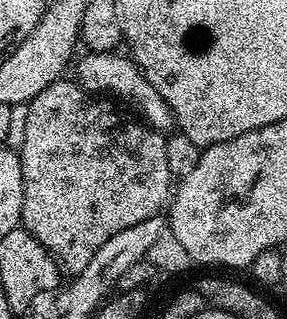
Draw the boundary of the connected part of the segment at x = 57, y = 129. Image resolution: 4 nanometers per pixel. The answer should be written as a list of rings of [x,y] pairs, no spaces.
[[[58,80],[51,83],[43,92],[39,92],[27,104],[27,126],[24,133],[23,144],[19,151],[21,155],[21,171],[23,172],[23,212],[21,213],[21,226],[47,253],[52,254],[58,267],[70,275],[76,276],[87,268],[91,256],[115,236],[115,232],[123,232],[123,228],[131,228],[131,224],[139,224],[143,220],[152,218],[162,213],[163,207],[170,201],[171,187],[174,185],[173,170],[169,167],[169,150],[165,147],[166,135],[162,131],[154,130],[144,121],[128,122],[121,114],[116,114],[105,102],[100,102],[100,97],[94,96],[90,91],[83,89],[76,80]]]

